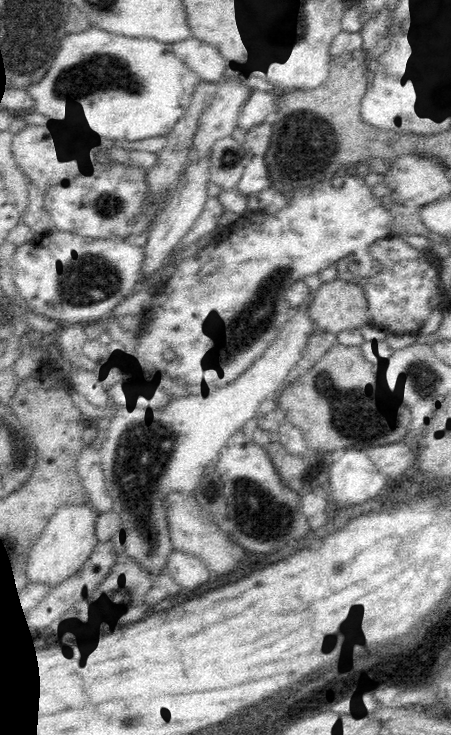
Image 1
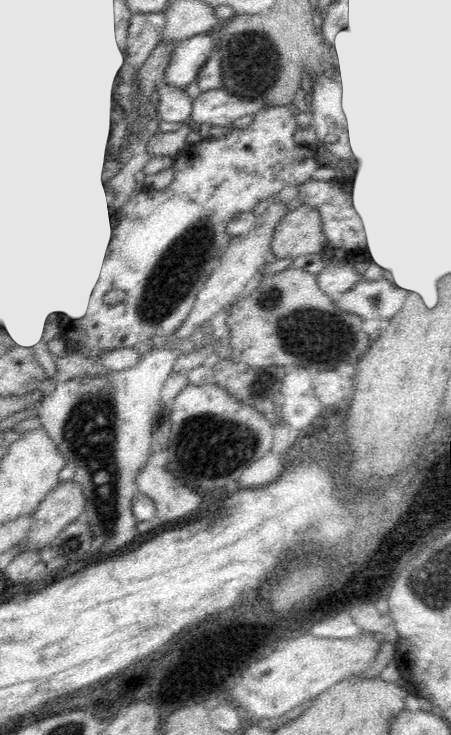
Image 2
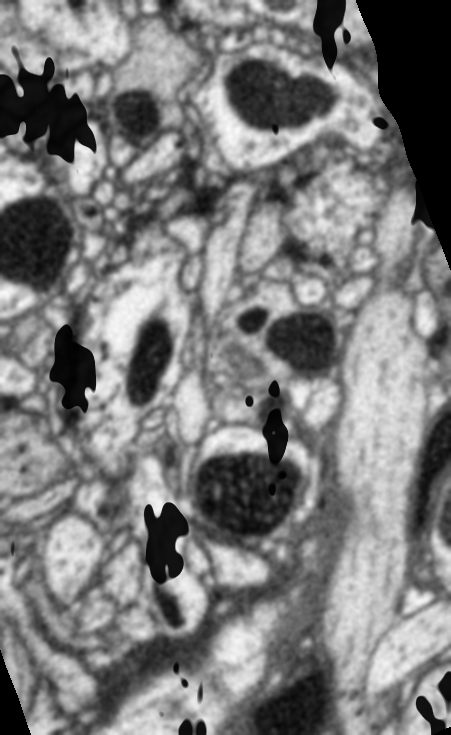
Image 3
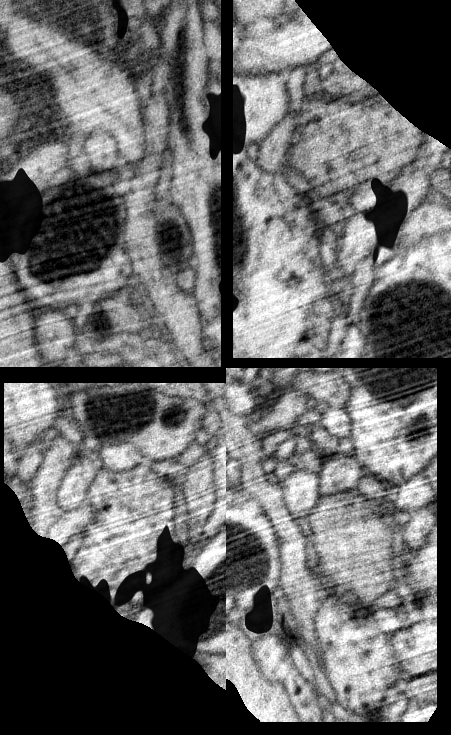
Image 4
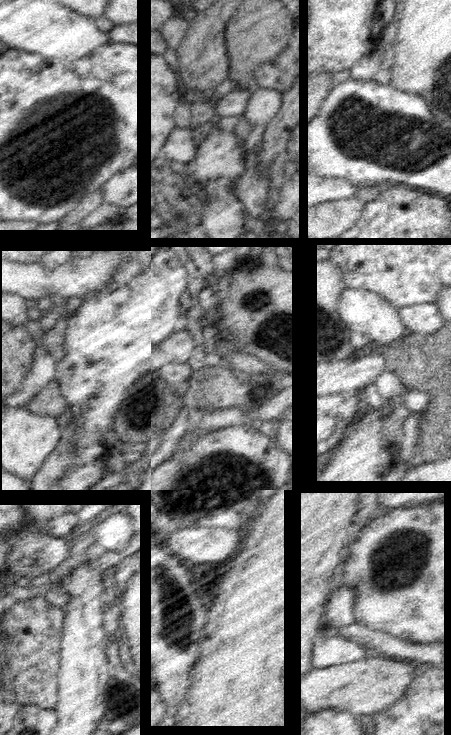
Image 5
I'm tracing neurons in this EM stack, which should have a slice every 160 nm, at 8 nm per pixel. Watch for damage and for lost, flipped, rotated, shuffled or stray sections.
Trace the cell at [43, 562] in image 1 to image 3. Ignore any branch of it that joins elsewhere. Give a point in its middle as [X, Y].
[73, 553]

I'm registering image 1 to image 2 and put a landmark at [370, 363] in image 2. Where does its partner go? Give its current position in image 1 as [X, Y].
[422, 434]

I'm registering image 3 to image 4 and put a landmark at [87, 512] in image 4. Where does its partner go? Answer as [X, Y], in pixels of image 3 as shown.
[369, 253]

